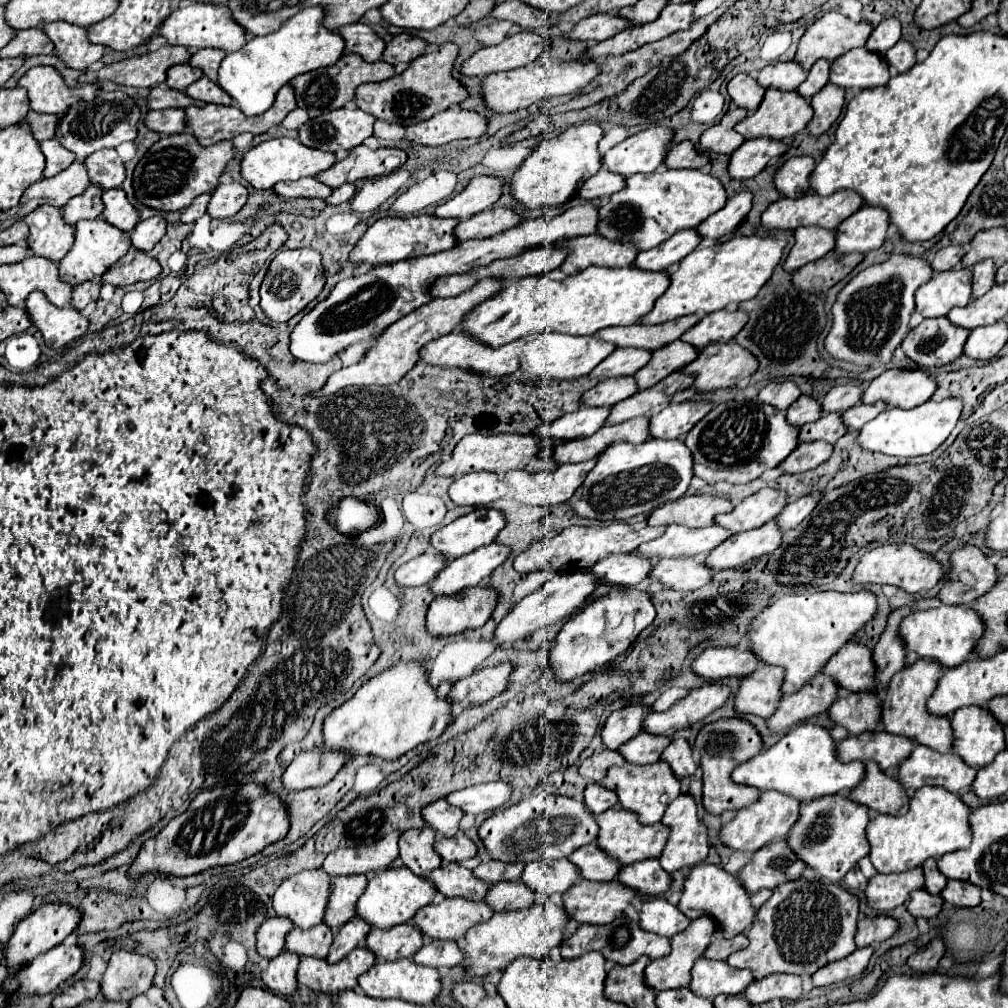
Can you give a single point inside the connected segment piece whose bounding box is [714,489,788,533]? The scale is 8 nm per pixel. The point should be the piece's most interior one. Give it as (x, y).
(754, 511)

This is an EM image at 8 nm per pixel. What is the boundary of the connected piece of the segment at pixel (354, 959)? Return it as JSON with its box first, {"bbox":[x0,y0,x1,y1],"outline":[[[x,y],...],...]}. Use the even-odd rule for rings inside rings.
{"bbox":[298,947,376,993],"outline":[[[358,947],[348,953],[336,965],[318,957],[302,957],[298,967],[298,983],[322,993],[340,993],[354,989],[358,977],[376,963],[376,955],[366,947]]]}

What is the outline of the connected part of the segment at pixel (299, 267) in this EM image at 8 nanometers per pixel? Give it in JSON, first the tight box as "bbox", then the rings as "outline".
{"bbox":[260,249,324,321],"outline":[[[294,249],[280,251],[268,267],[268,273],[260,285],[260,307],[272,321],[288,321],[296,313],[300,313],[324,287],[324,269],[320,265],[320,253],[314,249]]]}

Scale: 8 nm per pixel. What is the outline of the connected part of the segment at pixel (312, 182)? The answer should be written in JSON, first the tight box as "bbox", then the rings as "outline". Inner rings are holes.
{"bbox":[276,177,332,199],"outline":[[[304,177],[298,181],[280,181],[276,187],[280,197],[320,197],[326,199],[332,195],[332,187],[316,181],[314,177]]]}

